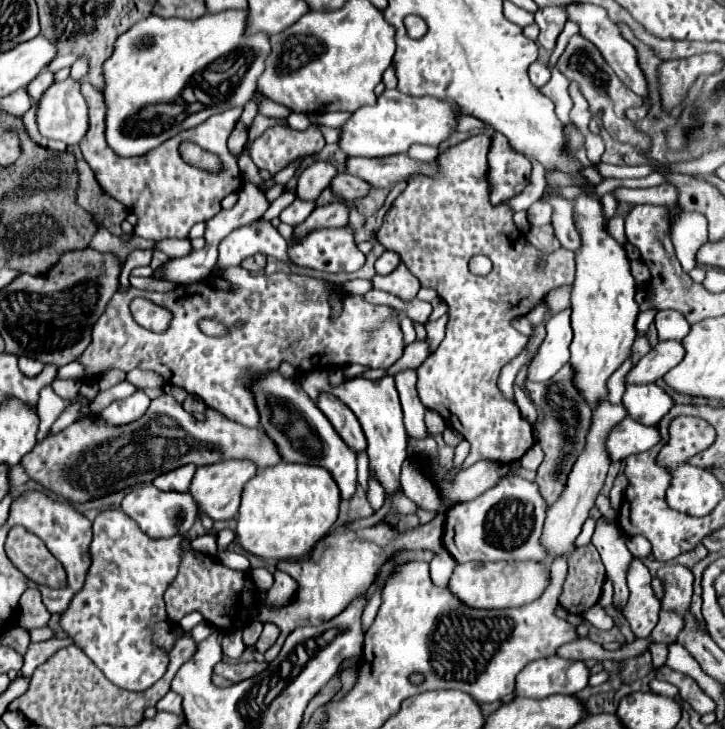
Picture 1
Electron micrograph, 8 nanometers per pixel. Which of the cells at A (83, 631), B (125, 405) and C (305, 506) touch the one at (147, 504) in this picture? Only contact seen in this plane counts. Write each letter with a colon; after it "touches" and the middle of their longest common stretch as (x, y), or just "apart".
A: touches (142, 530)
B: apart
C: apart

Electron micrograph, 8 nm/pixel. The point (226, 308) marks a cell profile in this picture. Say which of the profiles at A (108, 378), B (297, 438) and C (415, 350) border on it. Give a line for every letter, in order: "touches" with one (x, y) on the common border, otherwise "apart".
A: touches (114, 369)
B: touches (252, 398)
C: touches (399, 358)

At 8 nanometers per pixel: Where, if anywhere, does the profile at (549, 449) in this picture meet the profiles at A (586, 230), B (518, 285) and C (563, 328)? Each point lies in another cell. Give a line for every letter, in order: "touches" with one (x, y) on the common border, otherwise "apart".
A: touches (576, 389)
B: touches (532, 434)
C: touches (537, 382)

